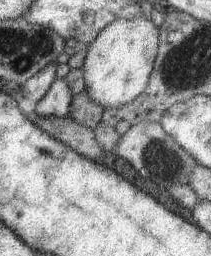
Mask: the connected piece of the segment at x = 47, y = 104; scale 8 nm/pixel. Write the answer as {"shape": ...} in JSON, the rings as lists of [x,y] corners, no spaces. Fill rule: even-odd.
{"shape":[[[56,78],[44,98],[36,104],[34,114],[42,118],[68,118],[70,116],[70,106],[72,106],[72,90],[68,88],[64,78]]]}

